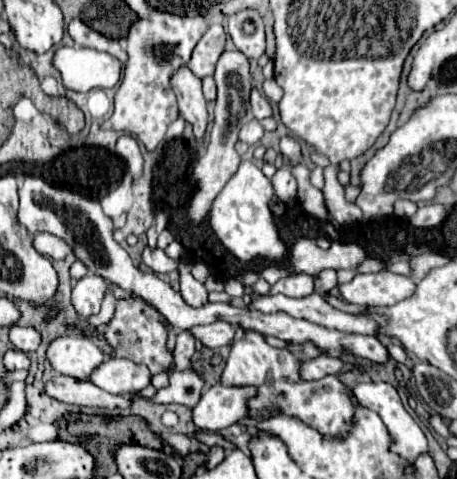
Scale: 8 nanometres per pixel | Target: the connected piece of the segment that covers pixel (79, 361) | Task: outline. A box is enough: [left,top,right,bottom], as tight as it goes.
[47,336,103,380]

